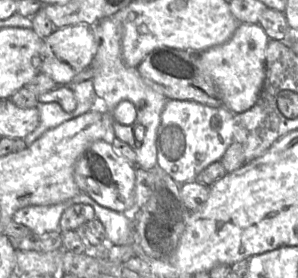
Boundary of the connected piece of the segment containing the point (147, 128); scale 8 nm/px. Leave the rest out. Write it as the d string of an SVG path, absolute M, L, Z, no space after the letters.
M112 16L103 18L90 26L97 43L97 52L90 66L94 67L92 82L99 102L105 111L112 113L122 100L131 101L136 109L136 120L132 125L120 124L114 121L115 139L129 144L136 153L136 168L150 170L157 165L156 133L161 122L161 113L168 101L163 94L155 91L141 77L137 67L128 67L121 57L120 22L115 23Z

